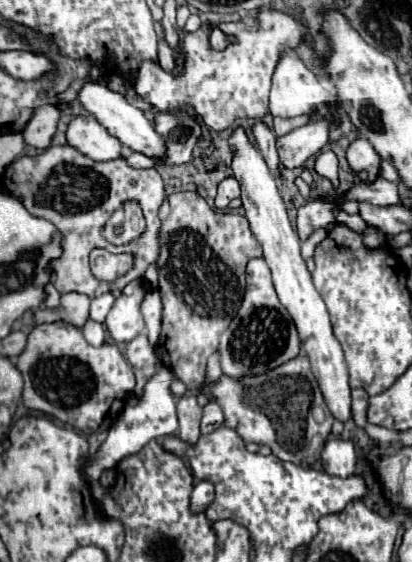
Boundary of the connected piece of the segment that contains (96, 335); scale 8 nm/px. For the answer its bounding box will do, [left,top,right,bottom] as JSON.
[81,320,105,346]

